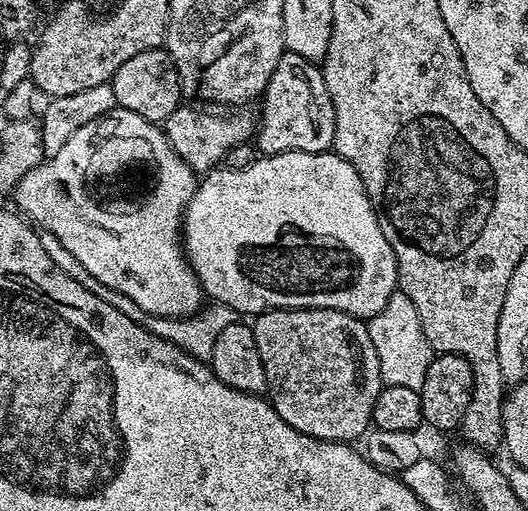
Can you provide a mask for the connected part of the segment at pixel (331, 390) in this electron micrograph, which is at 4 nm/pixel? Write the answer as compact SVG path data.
M272 308L255 315L252 320L256 348L267 375L268 399L276 414L312 438L331 440L337 444L358 442L372 424L372 406L384 386L380 359L369 337L367 325L357 316L349 316L331 308Z

